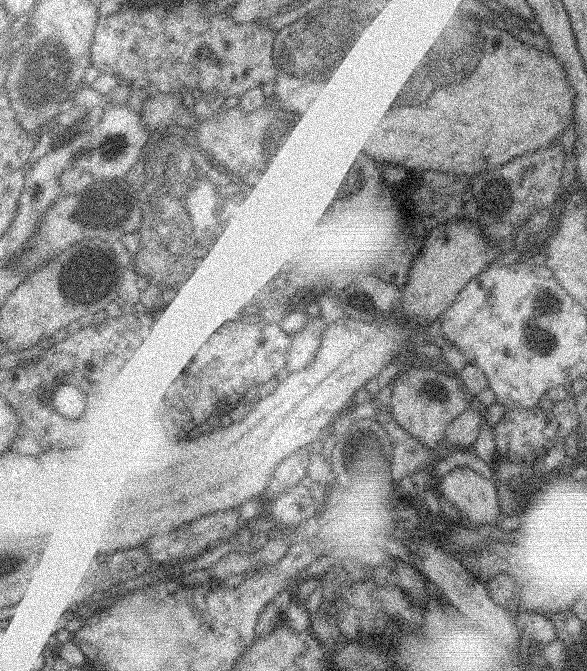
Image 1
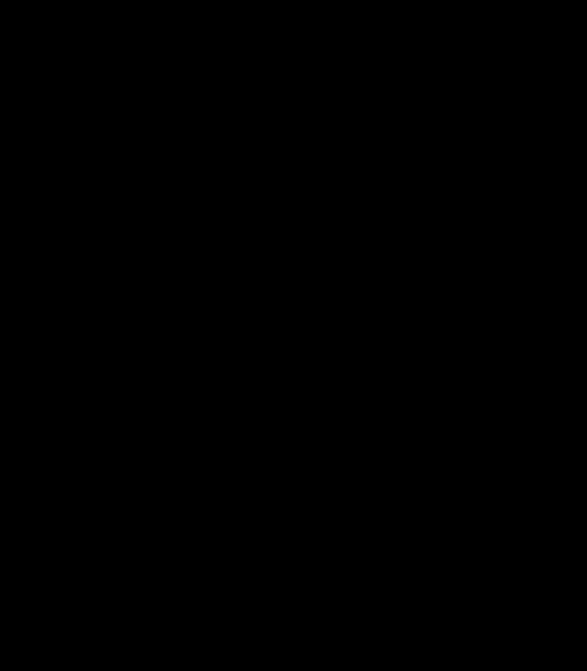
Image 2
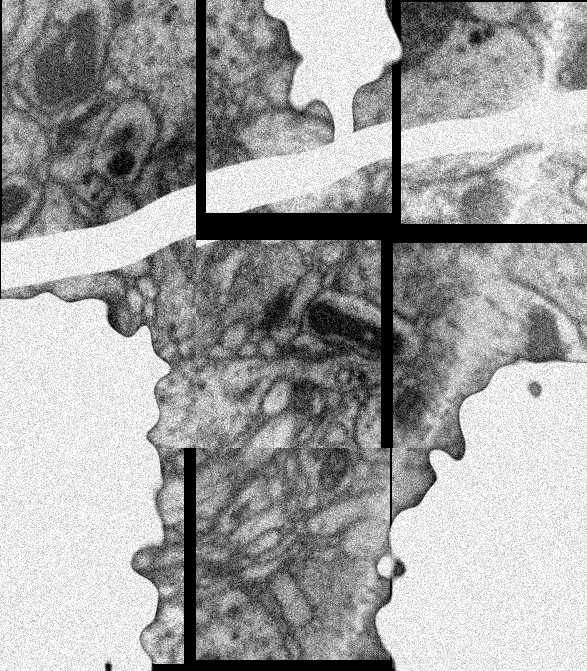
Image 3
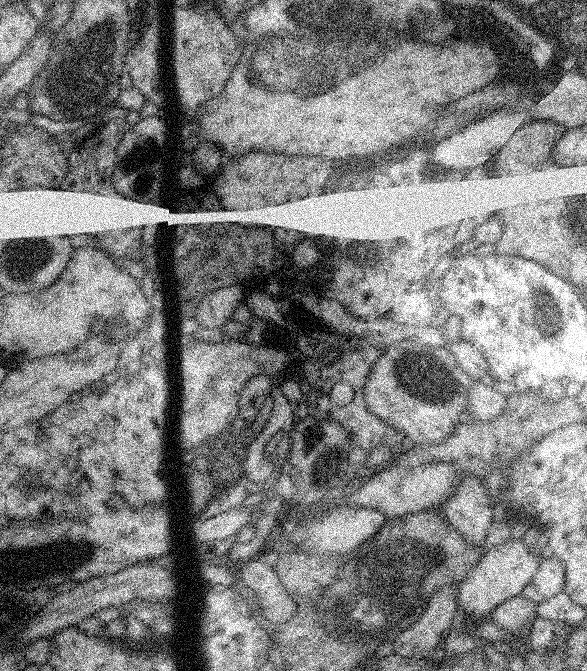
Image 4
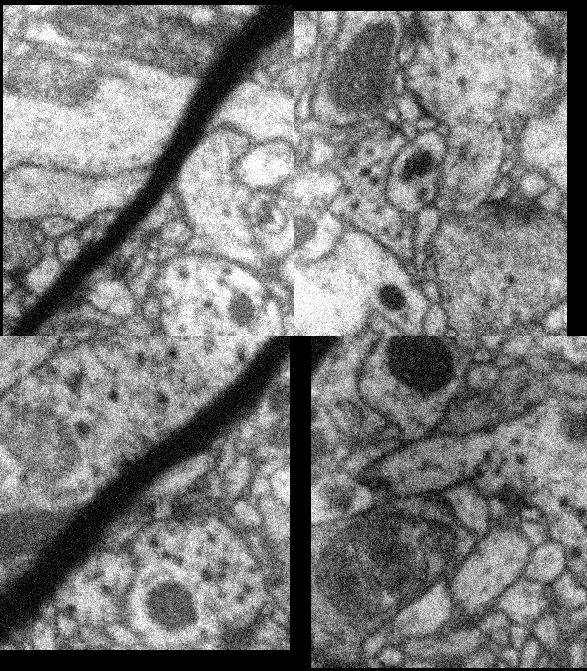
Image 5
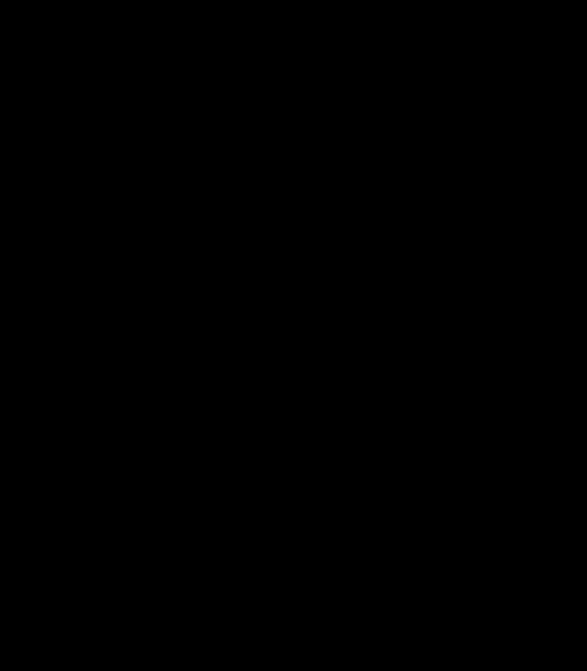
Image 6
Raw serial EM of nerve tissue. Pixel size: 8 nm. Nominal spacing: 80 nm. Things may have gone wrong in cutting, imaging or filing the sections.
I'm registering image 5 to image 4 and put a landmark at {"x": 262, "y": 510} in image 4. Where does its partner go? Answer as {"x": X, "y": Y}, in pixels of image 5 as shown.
{"x": 238, "y": 449}

